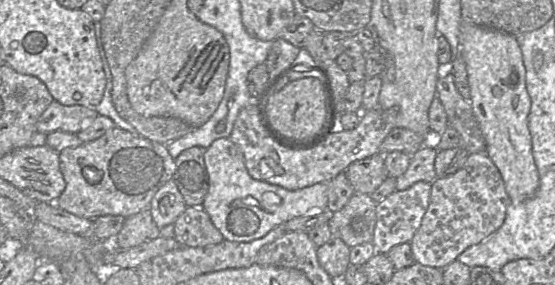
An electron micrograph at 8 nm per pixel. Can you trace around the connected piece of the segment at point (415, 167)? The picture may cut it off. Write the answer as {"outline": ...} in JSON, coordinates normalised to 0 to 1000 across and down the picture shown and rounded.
{"outline":[[[778,491],[741,544],[739,572],[728,611],[714,625],[714,667],[735,663],[753,635],[780,642],[786,628],[782,568],[789,530],[780,512]]]}

